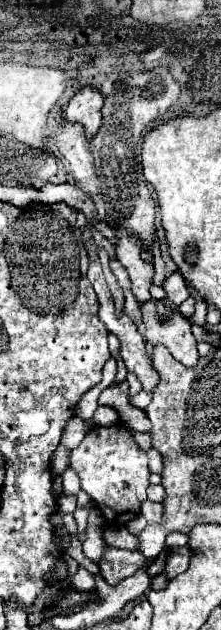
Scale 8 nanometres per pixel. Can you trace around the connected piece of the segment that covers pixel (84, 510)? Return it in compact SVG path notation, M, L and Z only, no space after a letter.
M90 501L86 507L78 507L78 509L74 511L74 519L76 519L76 523L78 523L78 531L80 531L80 533L86 531L86 519L88 519L88 513L90 513L92 507L94 507L94 503Z

